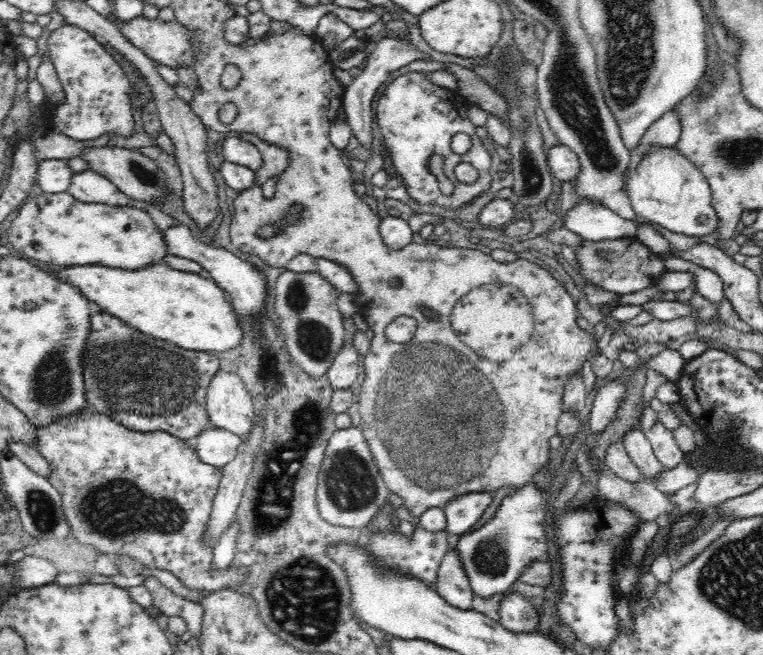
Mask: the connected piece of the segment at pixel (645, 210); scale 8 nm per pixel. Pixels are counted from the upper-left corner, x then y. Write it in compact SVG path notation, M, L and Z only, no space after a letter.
M654 145L646 151L640 164L631 168L625 186L636 218L646 224L656 224L672 233L694 238L714 235L719 228L718 217L711 206L711 185L674 146Z

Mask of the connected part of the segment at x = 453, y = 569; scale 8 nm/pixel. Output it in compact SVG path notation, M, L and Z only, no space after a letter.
M453 547L440 561L436 584L435 591L448 604L462 610L473 609L474 594Z

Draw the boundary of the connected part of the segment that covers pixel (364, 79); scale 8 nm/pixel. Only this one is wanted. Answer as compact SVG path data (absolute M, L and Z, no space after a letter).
M385 38L376 44L376 48L366 59L366 65L361 74L352 80L349 85L345 86L343 110L346 114L345 118L351 125L351 130L354 132L354 136L359 140L359 144L364 147L364 150L368 150L370 153L372 150L372 122L374 122L372 100L376 96L376 90L378 90L381 84L386 82L386 79L394 70L410 64L413 60L423 58L422 53L408 43L408 39L402 41L401 39Z

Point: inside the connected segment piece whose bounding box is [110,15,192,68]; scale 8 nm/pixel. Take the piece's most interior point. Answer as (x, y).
(167, 44)

